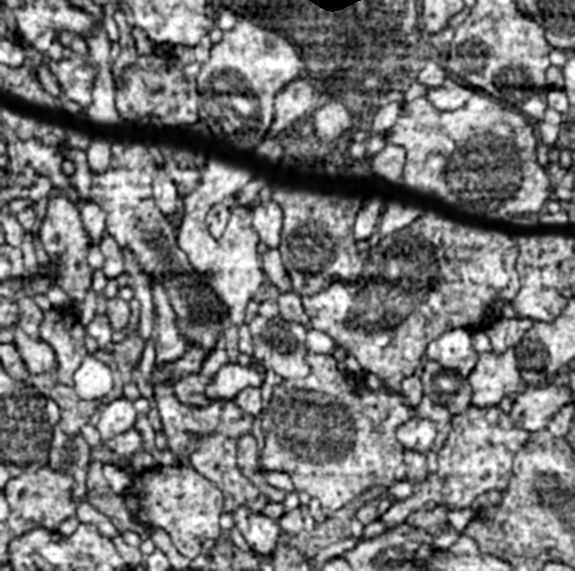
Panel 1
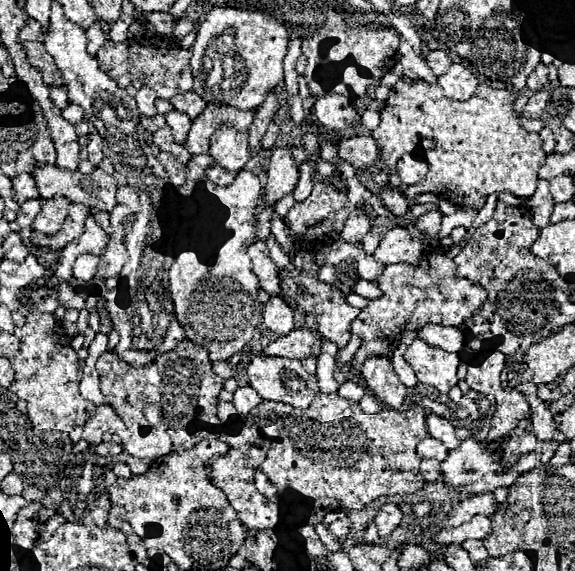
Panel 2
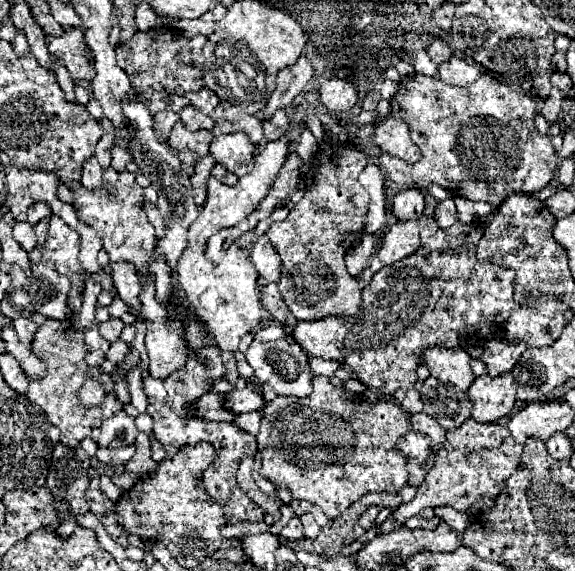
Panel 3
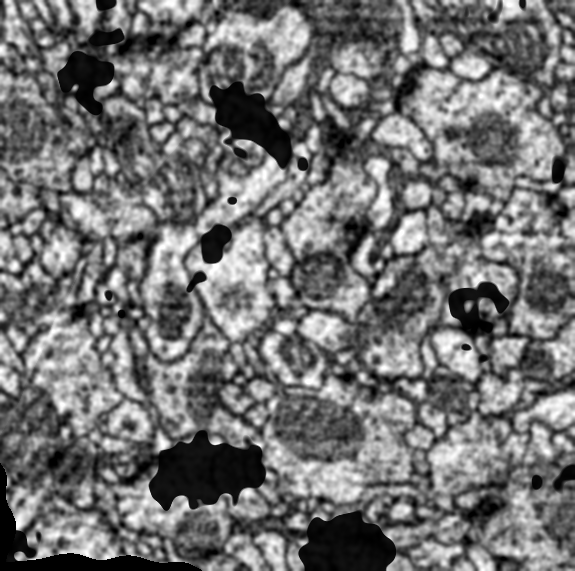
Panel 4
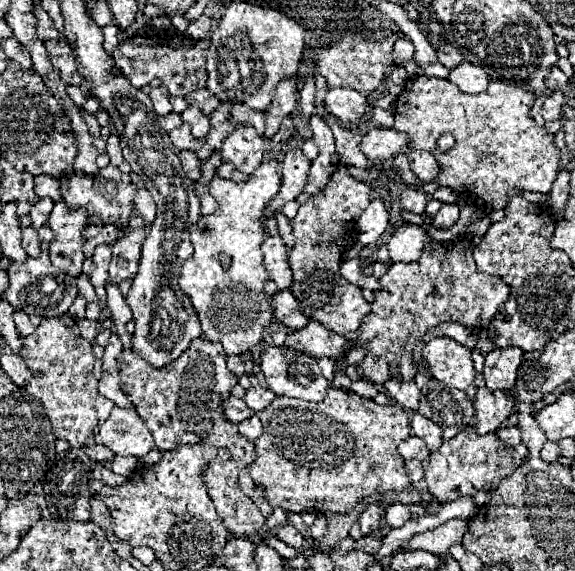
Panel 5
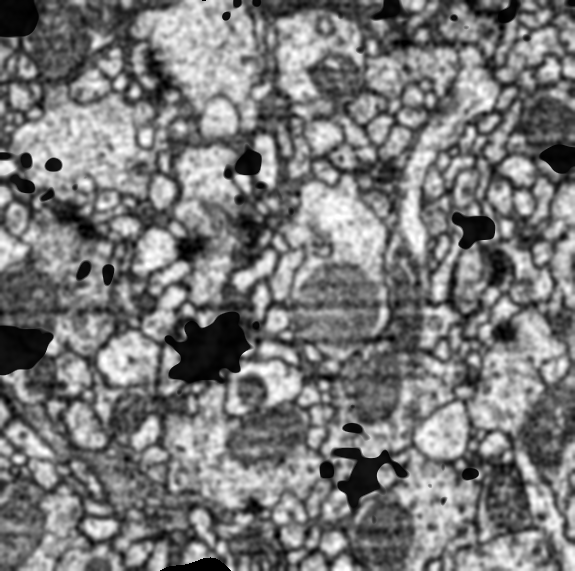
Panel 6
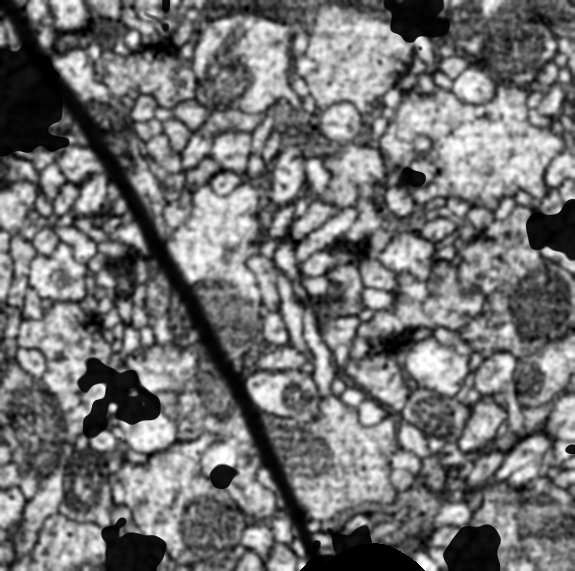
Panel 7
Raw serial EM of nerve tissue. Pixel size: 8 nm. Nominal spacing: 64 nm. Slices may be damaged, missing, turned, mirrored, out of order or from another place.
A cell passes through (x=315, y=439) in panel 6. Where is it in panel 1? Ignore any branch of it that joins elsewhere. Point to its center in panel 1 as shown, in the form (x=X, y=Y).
(x=250, y=402)

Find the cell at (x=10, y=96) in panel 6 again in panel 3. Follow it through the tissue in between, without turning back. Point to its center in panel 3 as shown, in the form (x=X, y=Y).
(x=551, y=110)

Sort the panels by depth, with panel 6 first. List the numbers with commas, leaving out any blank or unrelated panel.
6, 7, 2, 5, 4, 3, 1

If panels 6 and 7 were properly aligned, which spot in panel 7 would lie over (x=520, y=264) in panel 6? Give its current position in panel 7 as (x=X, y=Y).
(x=70, y=255)

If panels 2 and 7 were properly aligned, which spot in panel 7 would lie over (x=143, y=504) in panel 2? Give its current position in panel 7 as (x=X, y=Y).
(x=144, y=496)

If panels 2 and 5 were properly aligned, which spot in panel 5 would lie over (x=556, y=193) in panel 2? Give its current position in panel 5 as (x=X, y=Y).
(x=572, y=191)

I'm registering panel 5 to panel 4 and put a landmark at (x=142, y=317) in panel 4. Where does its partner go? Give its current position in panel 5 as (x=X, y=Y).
(x=136, y=327)

